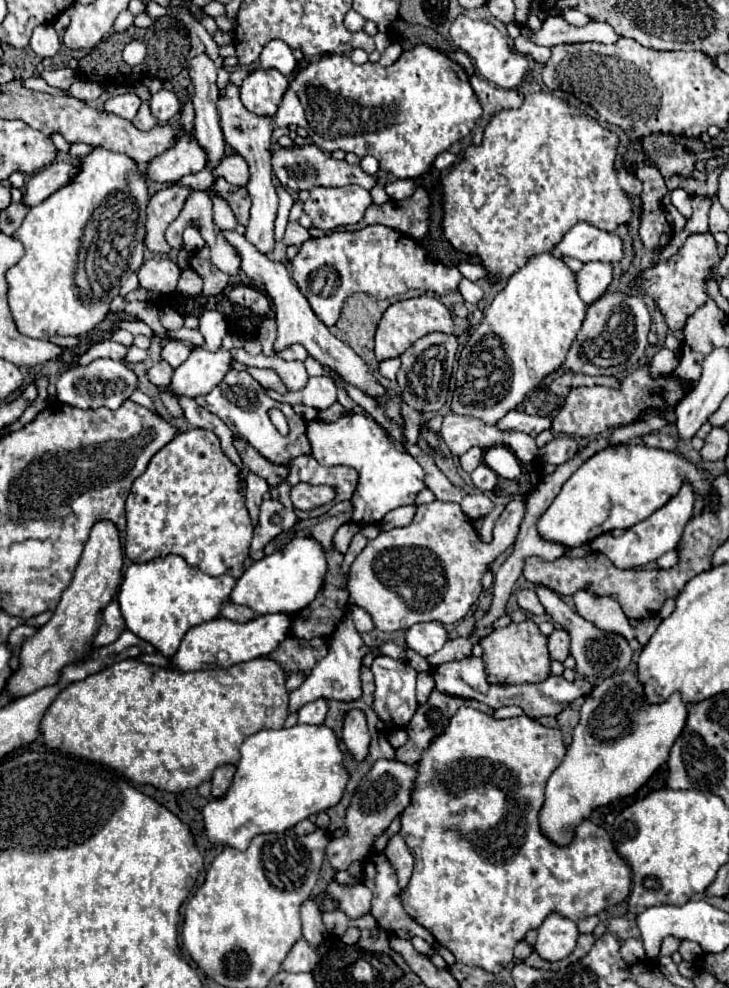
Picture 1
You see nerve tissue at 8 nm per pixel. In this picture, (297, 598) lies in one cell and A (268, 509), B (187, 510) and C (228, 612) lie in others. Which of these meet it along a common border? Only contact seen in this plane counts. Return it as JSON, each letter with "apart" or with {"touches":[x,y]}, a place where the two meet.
{"A":{"touches":[259,559]},"B":{"touches":[242,572]},"C":{"touches":[244,605]}}

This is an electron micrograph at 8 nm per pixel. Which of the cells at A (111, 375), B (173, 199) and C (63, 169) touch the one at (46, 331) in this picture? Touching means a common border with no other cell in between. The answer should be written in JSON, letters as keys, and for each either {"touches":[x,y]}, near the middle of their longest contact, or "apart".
{"A":"apart","B":{"touches":[145,223]},"C":{"touches":[60,188]}}

